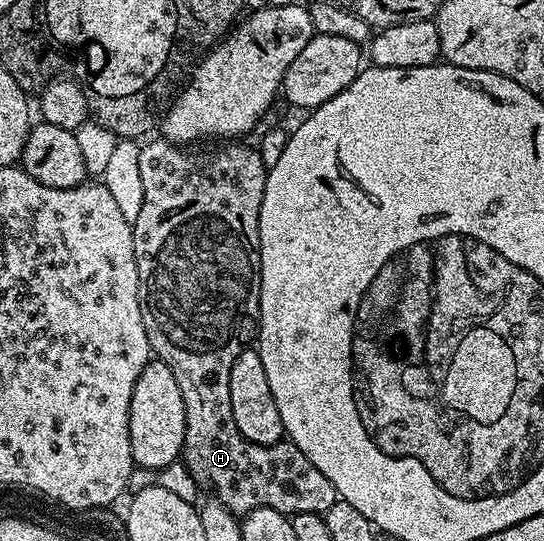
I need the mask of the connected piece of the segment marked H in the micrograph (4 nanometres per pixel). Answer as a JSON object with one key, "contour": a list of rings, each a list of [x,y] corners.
{"contour":[[[157,137],[153,143],[144,143],[138,157],[138,169],[142,173],[142,193],[144,204],[142,213],[138,213],[138,221],[132,224],[134,237],[134,261],[138,265],[138,293],[140,294],[140,308],[142,321],[146,325],[146,337],[152,346],[152,354],[161,359],[174,373],[174,381],[178,381],[178,389],[182,389],[182,401],[186,409],[186,433],[184,434],[184,449],[182,461],[188,466],[190,473],[201,485],[209,483],[211,494],[226,505],[238,517],[259,507],[269,507],[286,516],[293,516],[297,511],[324,512],[334,505],[338,498],[334,485],[314,469],[314,461],[302,453],[290,441],[281,441],[270,445],[258,445],[254,441],[246,441],[242,433],[238,433],[238,425],[234,425],[234,413],[230,409],[230,369],[234,369],[234,361],[242,350],[240,335],[255,336],[260,321],[260,206],[266,189],[266,177],[269,168],[265,167],[259,150],[255,146],[247,147],[244,141],[228,141],[217,151],[190,151],[187,146],[168,142],[163,137]]]}

